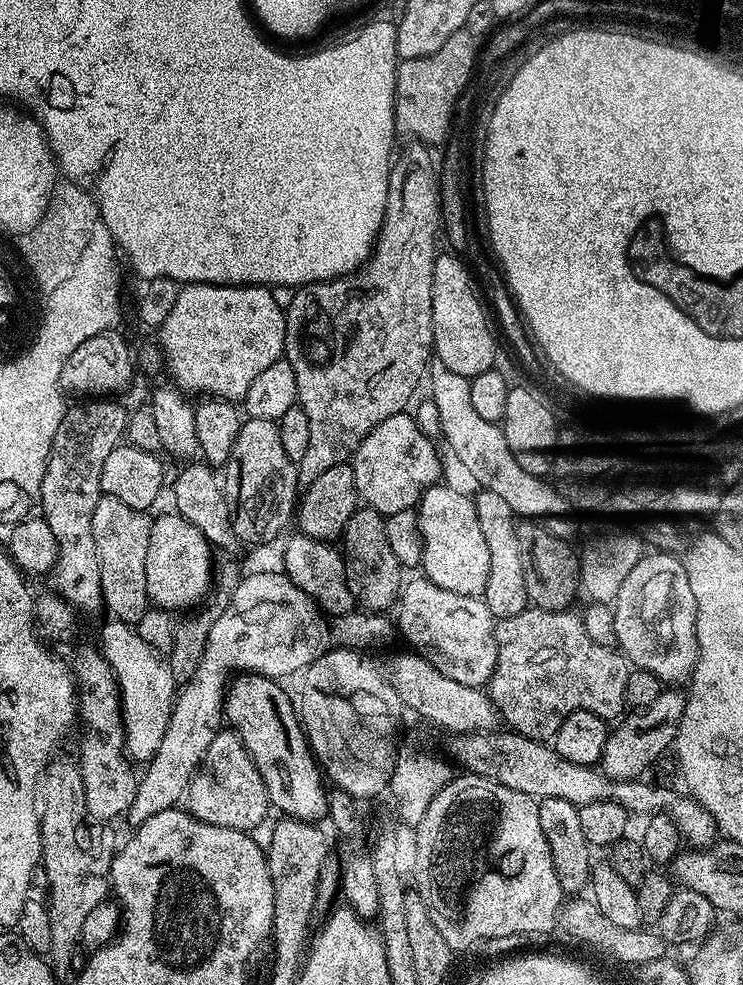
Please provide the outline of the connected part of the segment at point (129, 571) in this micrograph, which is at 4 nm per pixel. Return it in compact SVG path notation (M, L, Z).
M101 495L98 506L94 506L94 546L98 546L98 562L102 574L102 598L104 608L113 621L120 621L134 626L146 614L150 601L146 594L146 550L150 547L150 530L153 517L147 511L139 512L134 506L126 506L126 502L118 502L118 498Z

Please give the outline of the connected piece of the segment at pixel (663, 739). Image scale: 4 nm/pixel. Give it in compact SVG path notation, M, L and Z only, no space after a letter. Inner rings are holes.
M661 690L658 698L654 698L648 708L629 711L615 725L617 728L613 727L608 733L608 741L598 765L600 772L611 780L634 780L643 777L644 771L667 748L669 751L675 745L676 731L684 713L684 697L685 693L680 690Z

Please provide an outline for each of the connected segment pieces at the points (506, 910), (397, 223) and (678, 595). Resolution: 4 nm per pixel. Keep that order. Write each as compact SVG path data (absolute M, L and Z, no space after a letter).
M460 774L449 780L448 784L426 806L426 814L422 814L422 822L414 826L416 832L416 884L414 891L420 895L426 910L430 910L430 919L434 926L446 938L446 942L457 953L480 944L483 940L504 940L507 936L524 936L527 932L548 932L557 927L560 918L560 909L566 900L566 893L558 882L558 874L554 870L554 862L550 854L550 846L546 842L546 834L542 834L542 822L538 819L538 803L533 797L515 792L509 788L501 788L500 785L487 780L485 776Z
M419 142L409 143L409 148L404 153L395 157L394 163L388 170L388 197L386 198L386 210L384 221L380 227L380 233L376 235L376 242L372 245L372 254L356 269L355 272L346 276L337 276L335 280L320 280L316 284L303 285L291 293L292 301L286 304L284 321L286 322L286 338L284 339L284 356L294 366L294 378L298 382L298 394L296 399L298 406L306 410L306 418L310 418L310 443L306 454L298 462L301 485L307 486L318 478L318 474L326 474L330 466L351 461L352 456L358 450L358 446L386 418L405 411L413 403L412 395L416 387L422 384L433 359L432 339L434 338L434 326L432 325L432 275L434 274L434 259L432 248L438 244L441 235L440 221L440 181L438 179L437 161L432 161L429 145Z
M652 550L641 555L640 561L626 574L626 578L615 589L616 604L611 605L614 614L614 630L619 651L633 669L641 668L654 674L664 686L680 686L692 675L700 653L696 633L696 603L694 590L690 590L690 578L686 578L684 561L671 552Z

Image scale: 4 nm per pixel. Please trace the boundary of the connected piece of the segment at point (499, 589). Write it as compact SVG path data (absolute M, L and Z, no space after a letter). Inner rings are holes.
M483 490L477 493L474 499L478 522L482 526L482 534L486 537L486 547L490 549L490 578L486 578L486 590L482 599L490 614L495 616L497 621L503 622L514 618L514 614L522 614L524 609L529 607L526 578L522 575L522 554L518 550L518 517L499 494Z

